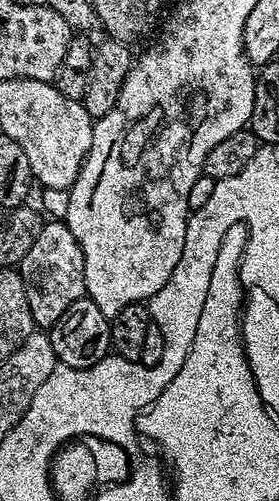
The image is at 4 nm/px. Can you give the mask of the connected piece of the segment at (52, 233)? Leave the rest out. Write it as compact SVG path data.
M50 220L43 225L40 237L32 244L28 256L24 256L20 273L24 280L24 292L28 296L28 308L32 308L35 327L55 326L68 312L68 308L76 304L76 300L86 297L84 252L65 221Z

